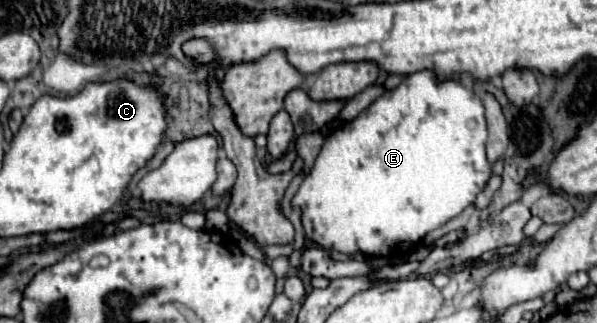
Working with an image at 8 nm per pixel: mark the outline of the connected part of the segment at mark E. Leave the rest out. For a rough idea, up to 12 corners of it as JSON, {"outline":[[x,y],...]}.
{"outline":[[404,77],[324,141],[292,207],[392,257],[492,175],[482,101]]}

